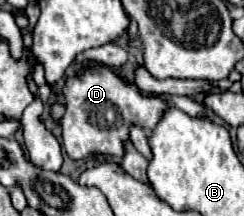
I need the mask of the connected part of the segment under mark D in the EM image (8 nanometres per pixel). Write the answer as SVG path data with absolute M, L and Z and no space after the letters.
M91 64L77 76L71 76L63 88L63 96L67 106L63 116L63 140L65 152L73 160L97 152L109 154L111 158L125 156L125 140L129 140L131 126L137 124L151 132L157 120L161 120L161 112L169 108L161 96L143 96L135 84L121 80L119 74L101 64Z

